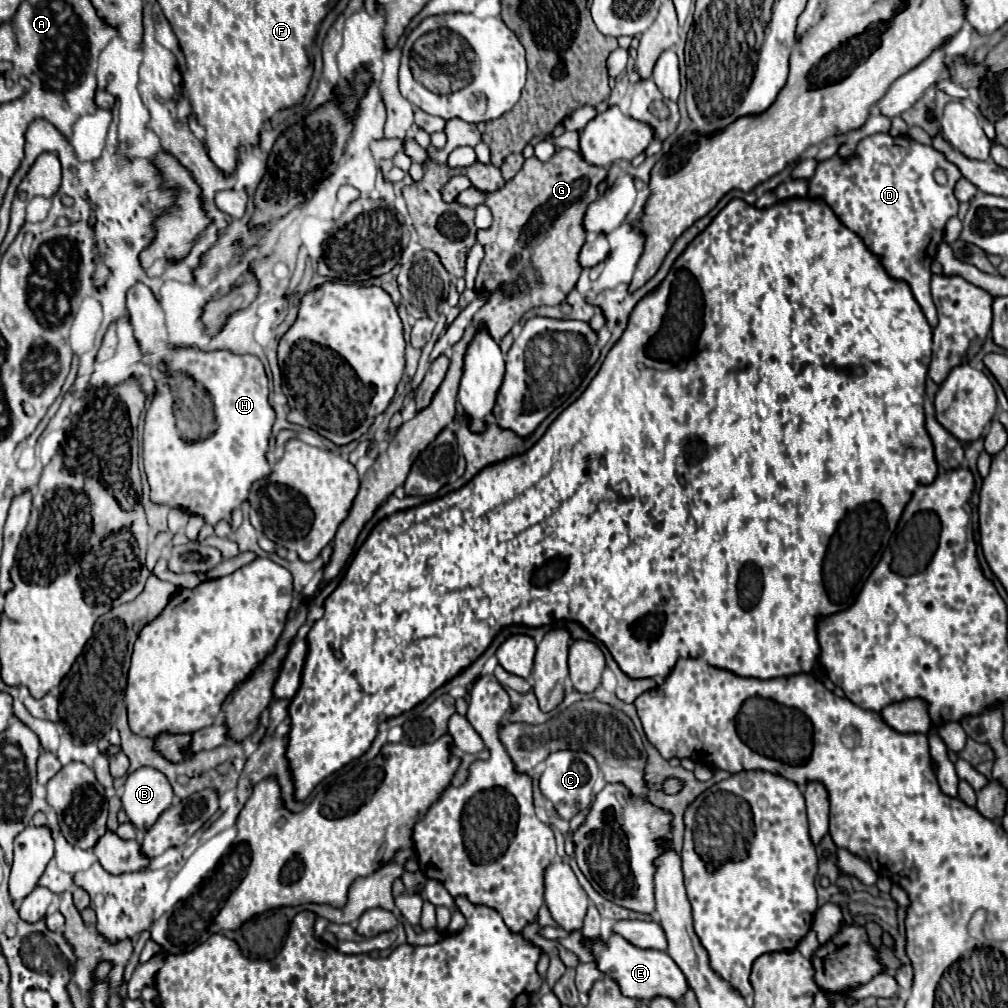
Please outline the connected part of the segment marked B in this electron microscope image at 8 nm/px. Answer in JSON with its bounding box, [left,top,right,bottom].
[122,769,172,831]

